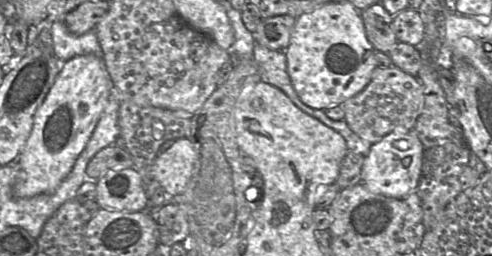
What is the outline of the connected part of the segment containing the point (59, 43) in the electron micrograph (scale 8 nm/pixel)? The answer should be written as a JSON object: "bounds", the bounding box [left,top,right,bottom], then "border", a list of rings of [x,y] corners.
{"bounds":[48,20,103,62],"border":[[[56,20],[49,23],[48,28],[52,33],[54,53],[62,62],[86,54],[103,58],[95,27],[82,35],[75,35],[68,30],[63,20]]]}

